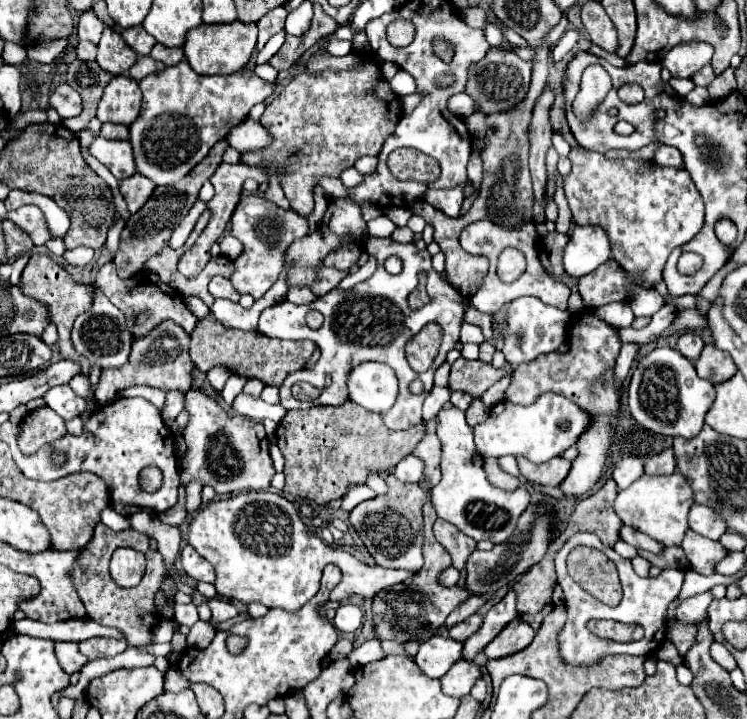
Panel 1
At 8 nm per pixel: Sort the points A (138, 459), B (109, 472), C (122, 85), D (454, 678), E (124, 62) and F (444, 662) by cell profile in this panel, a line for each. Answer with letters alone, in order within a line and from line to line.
A B
C
D
E
F

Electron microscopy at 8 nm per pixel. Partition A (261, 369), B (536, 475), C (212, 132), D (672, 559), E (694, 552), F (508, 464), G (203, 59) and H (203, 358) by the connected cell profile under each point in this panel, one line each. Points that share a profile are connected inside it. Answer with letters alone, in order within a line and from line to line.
A H
B
C
D
E
F
G

